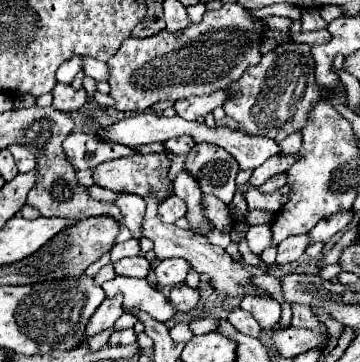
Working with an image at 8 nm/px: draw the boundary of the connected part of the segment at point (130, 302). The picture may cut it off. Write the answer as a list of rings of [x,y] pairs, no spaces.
[[[118,274],[116,278],[104,282],[104,292],[108,298],[120,292],[124,296],[124,304],[122,304],[124,312],[138,310],[150,314],[154,320],[160,322],[166,322],[176,314],[176,310],[172,308],[170,300],[162,294],[162,290],[154,288],[148,280],[134,280]]]

